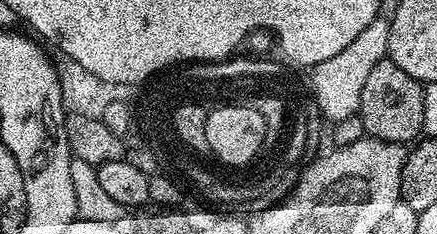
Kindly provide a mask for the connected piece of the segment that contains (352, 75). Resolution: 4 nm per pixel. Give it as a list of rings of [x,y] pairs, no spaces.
[[[386,17],[374,19],[352,41],[352,45],[344,45],[336,57],[328,57],[328,61],[320,61],[309,72],[308,87],[313,94],[315,105],[318,106],[317,114],[324,117],[331,124],[344,121],[344,117],[358,114],[360,109],[360,93],[364,81],[368,81],[368,73],[372,65],[376,65],[387,54],[386,34],[390,31],[390,20]]]

